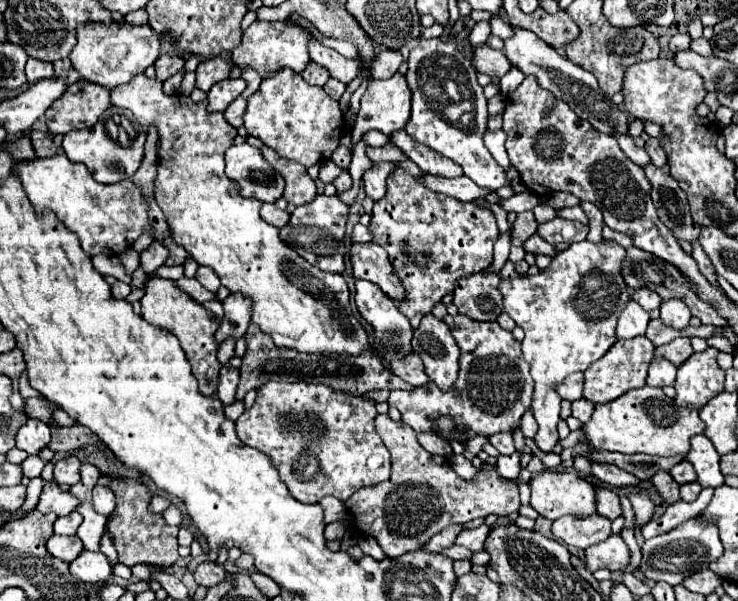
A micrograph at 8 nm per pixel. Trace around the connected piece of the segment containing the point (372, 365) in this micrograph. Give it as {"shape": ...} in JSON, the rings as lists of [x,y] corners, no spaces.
{"shape":[[[252,324],[246,332],[246,354],[242,356],[240,384],[238,384],[236,400],[242,400],[246,392],[258,390],[262,384],[272,382],[272,380],[276,380],[276,382],[324,384],[332,390],[352,392],[354,396],[362,396],[370,390],[408,390],[408,388],[412,388],[412,384],[394,376],[370,352],[366,352],[366,356],[318,356],[318,354],[294,352],[294,350],[288,350],[288,348],[274,346],[270,336],[266,336],[264,332],[260,332],[260,328],[256,324]]]}

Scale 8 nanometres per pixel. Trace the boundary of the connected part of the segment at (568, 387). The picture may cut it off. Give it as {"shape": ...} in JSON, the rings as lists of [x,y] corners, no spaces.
{"shape":[[[576,372],[576,374],[570,374],[564,384],[558,386],[558,394],[564,398],[564,400],[578,400],[582,398],[582,392],[584,392],[584,374],[582,372]]]}

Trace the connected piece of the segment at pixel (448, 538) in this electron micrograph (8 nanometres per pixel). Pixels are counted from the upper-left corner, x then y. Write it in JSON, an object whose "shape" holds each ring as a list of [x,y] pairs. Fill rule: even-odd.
{"shape":[[[450,526],[450,528],[444,528],[438,536],[434,536],[432,540],[430,540],[430,544],[426,544],[426,548],[424,550],[430,550],[430,552],[440,552],[442,548],[446,548],[446,546],[452,546],[454,544],[454,540],[456,540],[456,536],[462,532],[464,528],[460,528],[460,526]]]}

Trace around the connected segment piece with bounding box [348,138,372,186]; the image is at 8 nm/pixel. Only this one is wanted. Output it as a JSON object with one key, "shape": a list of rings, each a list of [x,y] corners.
{"shape":[[[364,138],[358,140],[356,146],[354,146],[354,150],[352,150],[352,164],[350,164],[348,172],[350,172],[352,180],[354,180],[354,186],[360,186],[364,172],[372,168],[372,160],[368,158],[366,150],[368,150],[368,144],[364,142]]]}

